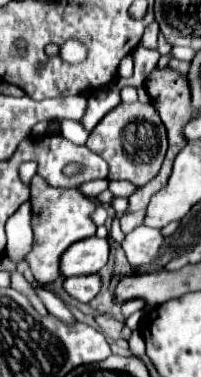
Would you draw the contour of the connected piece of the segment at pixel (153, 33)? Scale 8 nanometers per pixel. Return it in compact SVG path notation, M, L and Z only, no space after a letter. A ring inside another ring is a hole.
M152 22L146 30L144 30L144 36L142 36L142 46L144 48L152 48L152 50L156 50L158 48L158 24L156 22Z

